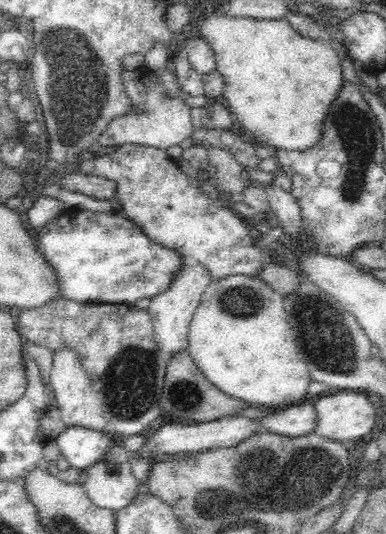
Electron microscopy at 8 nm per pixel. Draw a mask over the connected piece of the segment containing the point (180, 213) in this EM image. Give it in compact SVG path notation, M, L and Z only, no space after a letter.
M126 144L114 153L96 156L96 159L81 160L78 171L116 182L116 193L112 200L121 206L118 215L123 215L125 219L138 225L152 242L178 252L185 260L204 265L211 271L214 280L230 275L256 276L264 265L270 263L268 250L258 250L254 246L255 235L247 227L247 219L236 215L228 204L223 204L217 197L209 195L193 179L184 175L166 150Z

